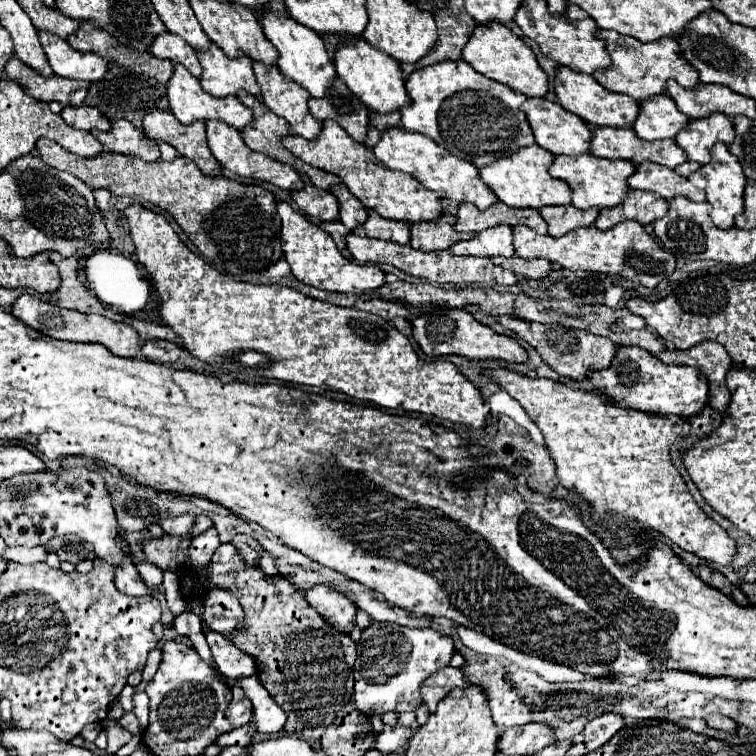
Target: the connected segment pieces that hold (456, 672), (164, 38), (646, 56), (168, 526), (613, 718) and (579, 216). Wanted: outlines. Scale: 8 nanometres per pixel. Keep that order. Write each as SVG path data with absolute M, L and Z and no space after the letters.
M444 667L442 673L448 677L448 687L450 689L452 687L468 687L470 685L468 679L466 679L464 669L460 669L460 667Z
M162 33L160 37L156 37L156 41L150 47L150 53L156 55L158 59L170 59L172 63L180 63L184 65L196 79L200 79L202 75L202 67L198 63L196 51L184 43L184 39L172 35L172 33Z
M600 31L598 35L606 39L606 51L608 55L612 55L612 65L608 69L596 71L594 79L608 91L624 93L636 101L644 101L648 97L666 93L668 79L676 79L682 87L696 87L700 83L696 69L684 59L676 39L660 39L656 43L638 43L636 39L616 35L614 31Z
M184 513L180 517L174 517L174 519L164 519L160 521L162 529L166 535L172 535L172 537L190 537L192 533L192 527L194 527L194 513Z
M606 713L606 715L600 715L600 717L592 719L592 721L588 721L586 727L584 727L584 731L582 731L586 749L594 751L594 749L602 747L622 727L624 727L622 717L614 715L614 713Z
M568 205L568 207L542 207L540 215L548 223L548 233L552 237L562 237L572 229L594 225L594 221L598 217L598 209L592 207L592 209L582 211L572 205Z

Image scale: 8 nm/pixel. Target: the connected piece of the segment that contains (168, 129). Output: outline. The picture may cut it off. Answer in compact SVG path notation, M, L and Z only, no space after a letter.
M152 111L144 117L144 133L156 143L170 143L182 157L192 159L204 175L222 175L220 163L212 159L212 153L206 145L206 129L202 121L194 125L182 125L172 113Z

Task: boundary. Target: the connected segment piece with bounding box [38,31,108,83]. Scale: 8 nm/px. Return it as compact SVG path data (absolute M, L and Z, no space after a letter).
M42 31L38 35L40 35L40 43L46 51L46 57L50 61L50 67L54 69L54 73L58 77L82 79L82 81L94 83L106 75L108 63L102 57L98 57L94 53L72 51L68 41L60 39L58 35L52 35L46 31Z

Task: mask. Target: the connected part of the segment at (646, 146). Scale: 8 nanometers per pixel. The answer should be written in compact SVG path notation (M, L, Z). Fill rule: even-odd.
M612 127L594 129L590 153L596 157L628 159L634 165L652 161L666 165L670 169L676 169L688 159L684 149L680 149L674 139L644 141L632 129L612 129Z

